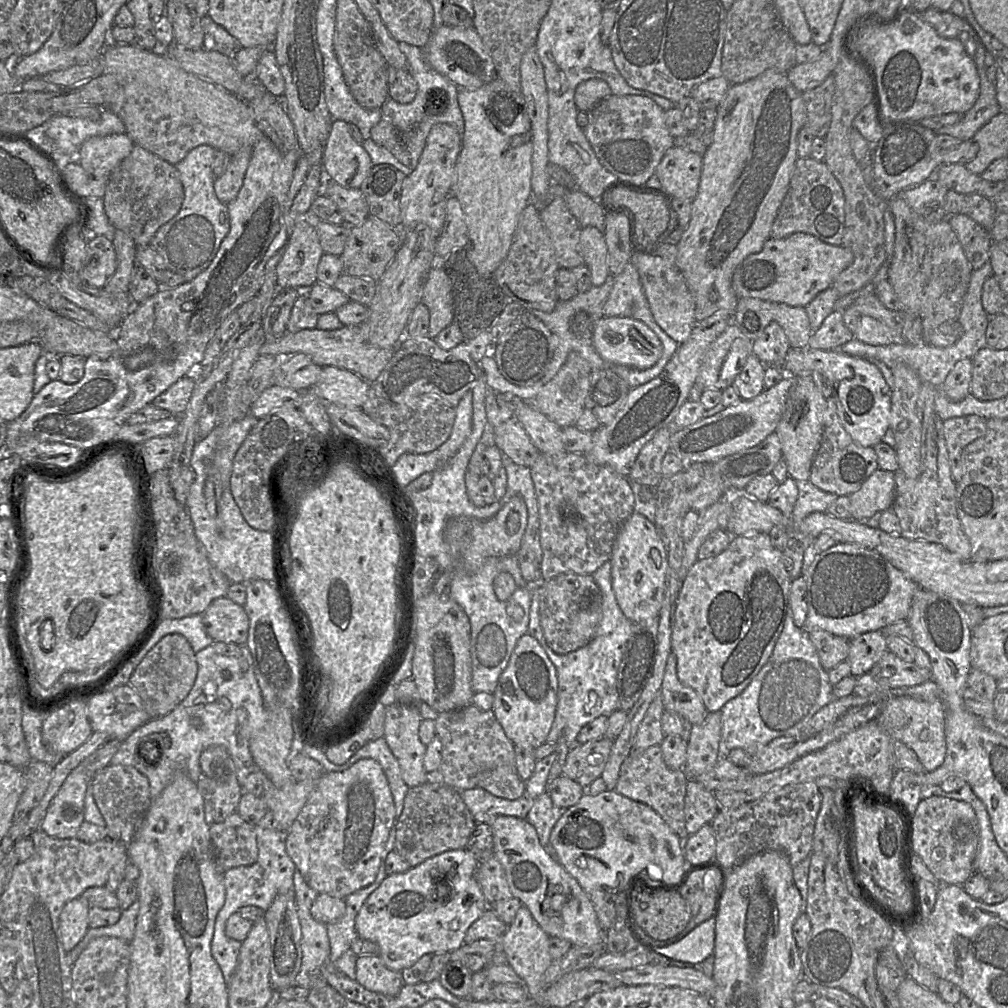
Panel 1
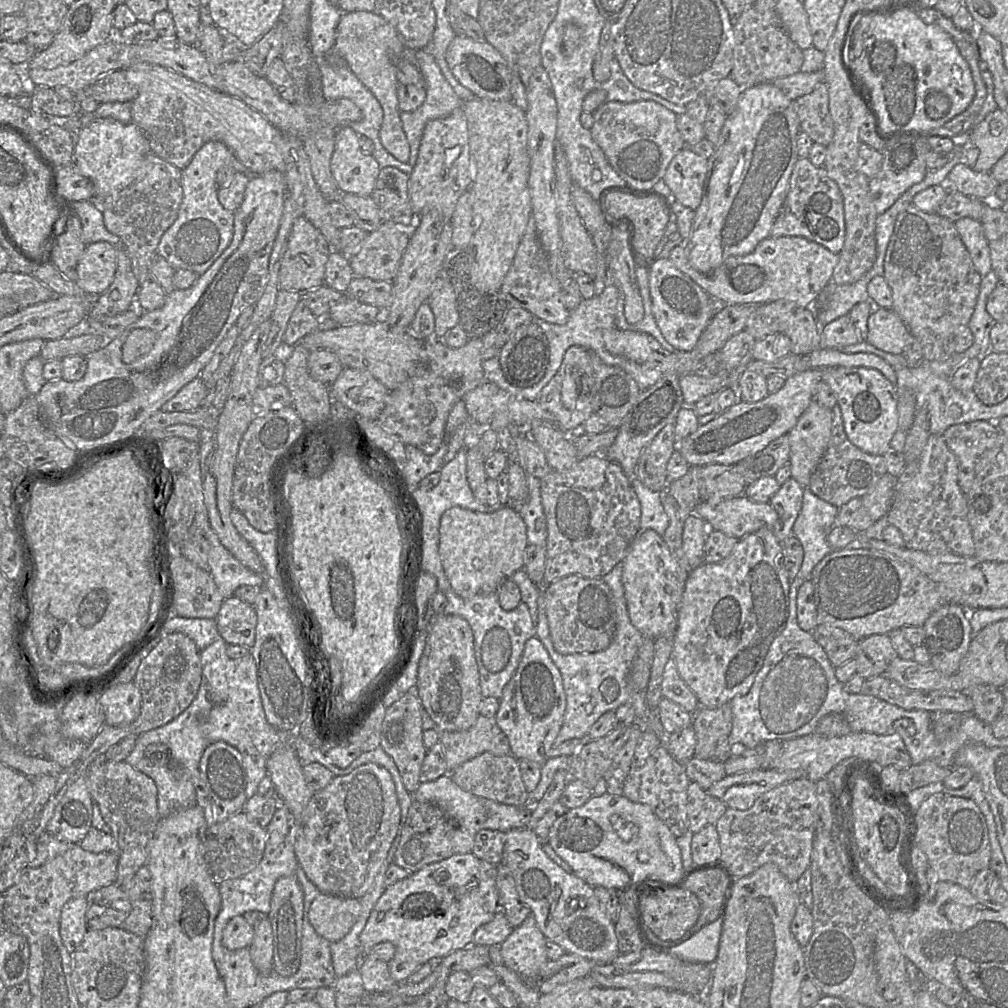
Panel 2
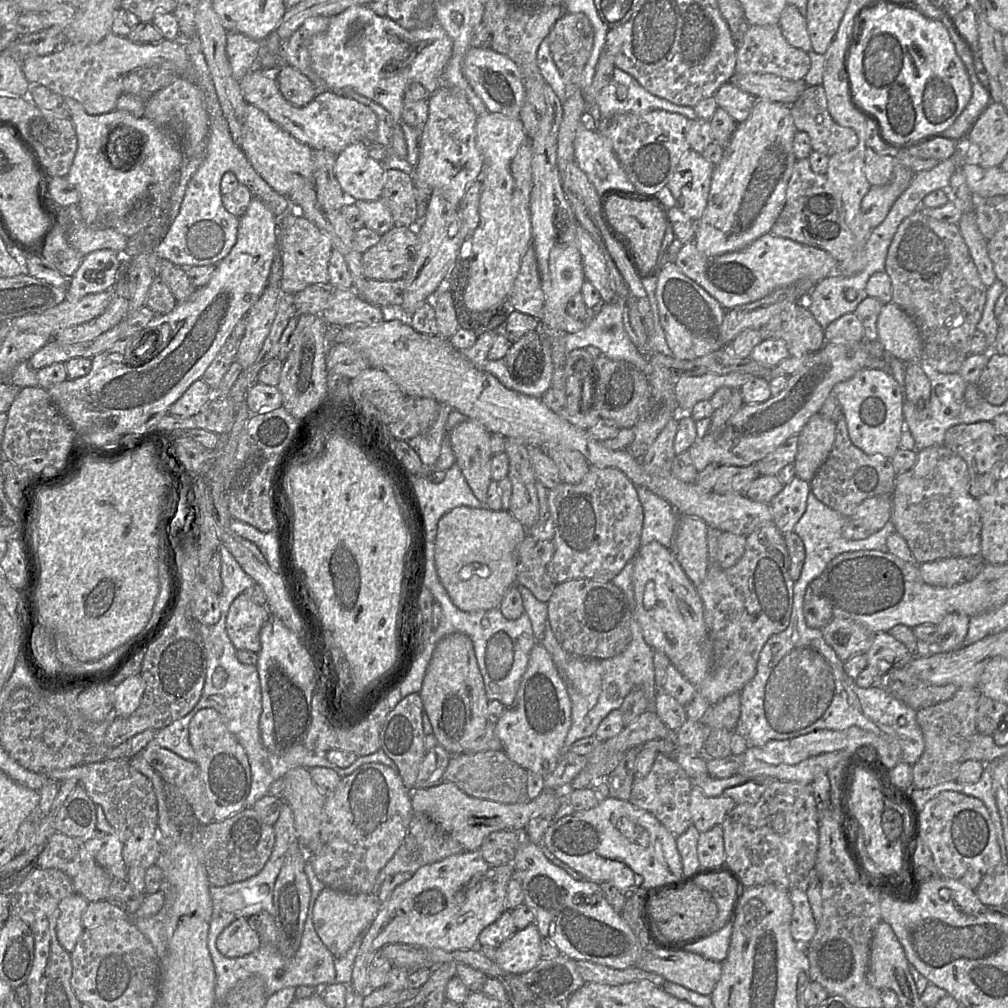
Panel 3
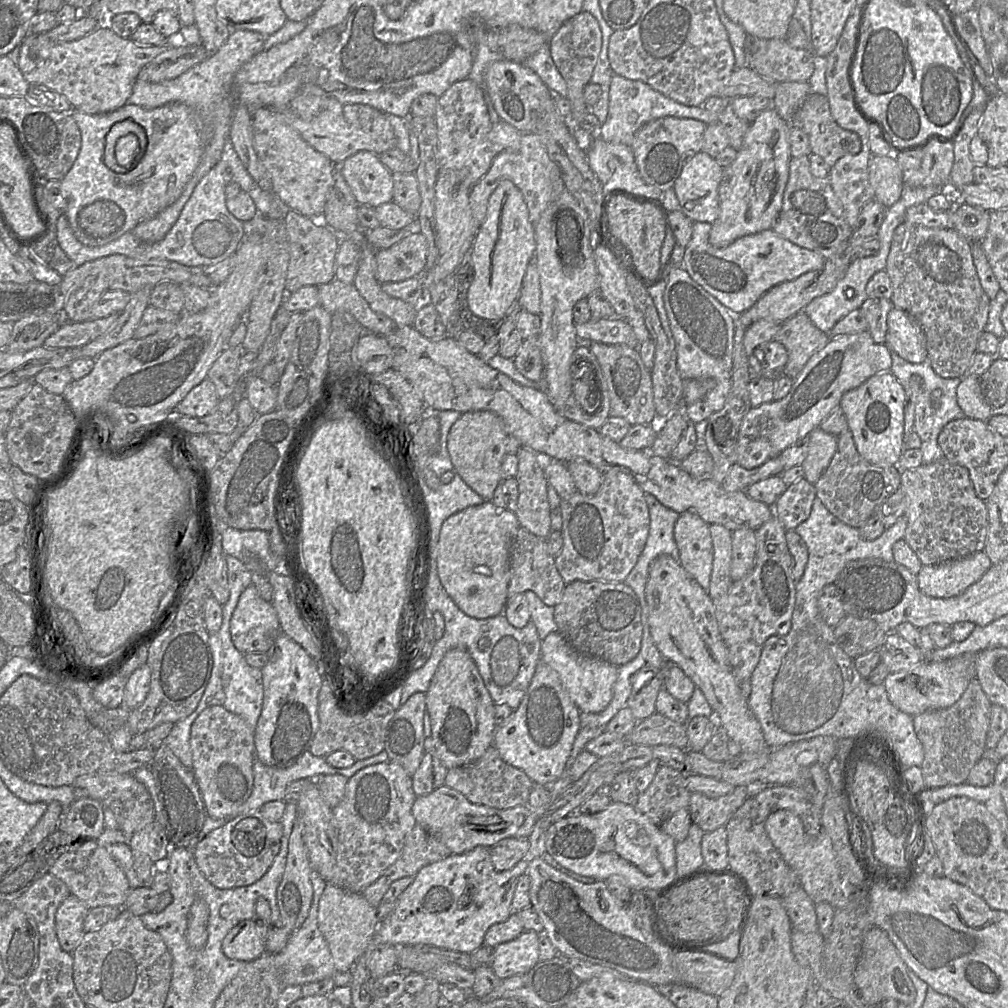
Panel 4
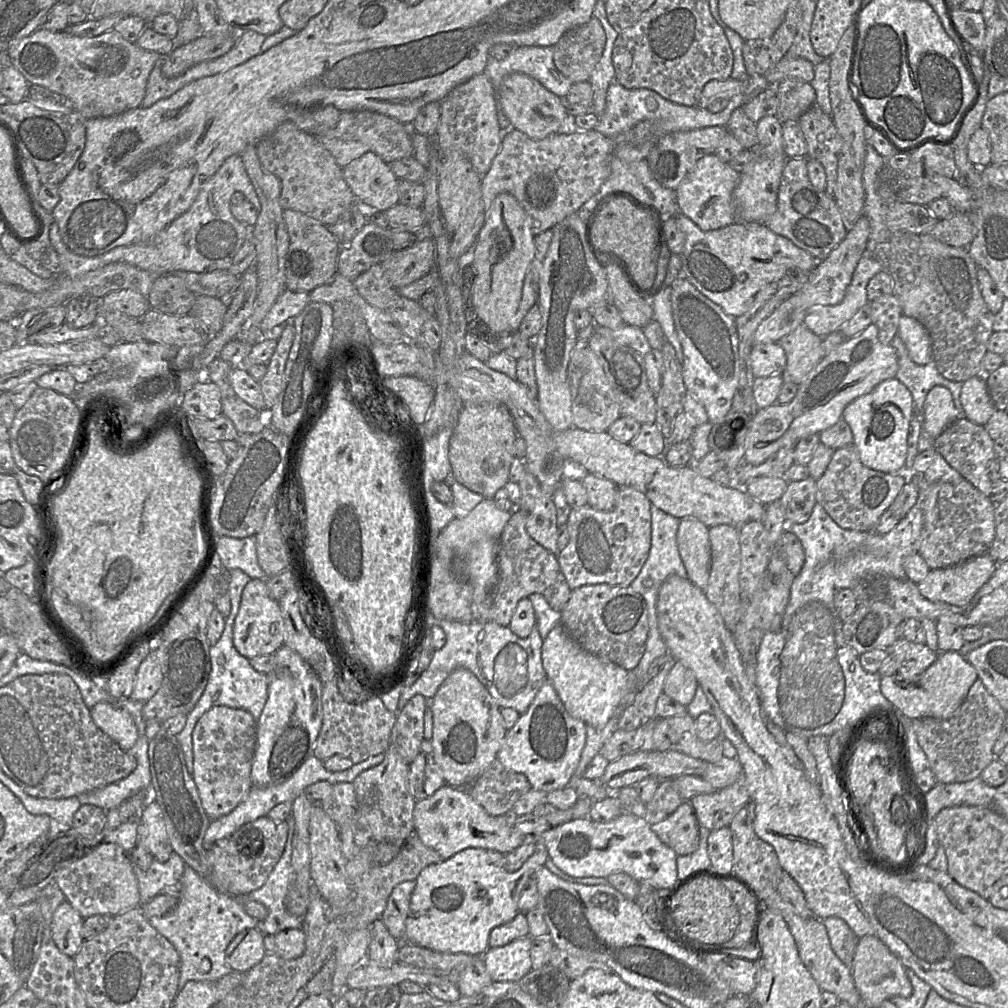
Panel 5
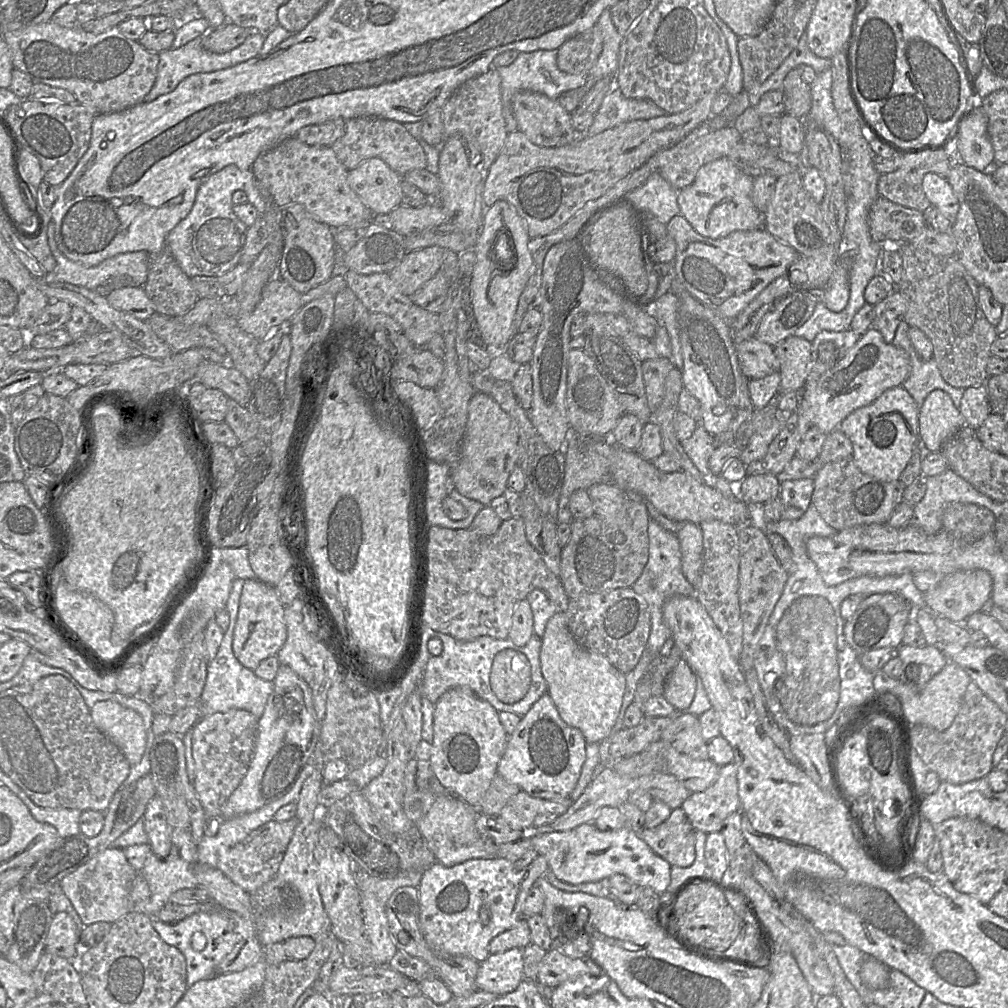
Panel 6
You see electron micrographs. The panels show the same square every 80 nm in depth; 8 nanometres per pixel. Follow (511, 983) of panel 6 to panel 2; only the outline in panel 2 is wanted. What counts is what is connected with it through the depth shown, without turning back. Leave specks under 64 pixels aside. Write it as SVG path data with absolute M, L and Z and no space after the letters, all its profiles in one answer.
M528 916L499 945L503 965L537 987L538 974L549 961L546 942L547 938L539 929L534 916Z

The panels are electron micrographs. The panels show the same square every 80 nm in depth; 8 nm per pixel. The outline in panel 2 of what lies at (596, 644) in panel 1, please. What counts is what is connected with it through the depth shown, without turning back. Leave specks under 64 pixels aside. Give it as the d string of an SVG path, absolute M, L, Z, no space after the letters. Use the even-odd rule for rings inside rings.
M621 561L602 578L612 591L616 605L615 635L610 645L603 651L567 655L558 653L554 649L550 638L545 612L544 593L543 591L539 591L539 598L537 600L538 621L535 627L535 637L541 641L551 660L560 671L566 695L564 719L558 736L554 741L554 746L558 746L572 739L587 738L587 733L591 726L596 723L604 713L608 711L616 711L622 704L631 702L636 712L635 723L644 727L644 729L651 730L659 738L661 746L667 747L667 740L670 734L664 729L658 711L647 705L645 691L632 693L631 689L628 688L628 668L641 646L642 637L644 636L633 626L629 619L623 585L621 582L622 569L623 565ZM586 705L591 707L592 712L589 714L585 711Z

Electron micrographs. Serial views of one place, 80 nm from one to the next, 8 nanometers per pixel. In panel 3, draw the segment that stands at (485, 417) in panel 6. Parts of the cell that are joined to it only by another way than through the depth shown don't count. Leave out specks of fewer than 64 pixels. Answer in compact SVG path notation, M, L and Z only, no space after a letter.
M466 418L449 433L449 438L456 464L466 482L475 497L486 503L487 490L492 481L491 433L479 421Z

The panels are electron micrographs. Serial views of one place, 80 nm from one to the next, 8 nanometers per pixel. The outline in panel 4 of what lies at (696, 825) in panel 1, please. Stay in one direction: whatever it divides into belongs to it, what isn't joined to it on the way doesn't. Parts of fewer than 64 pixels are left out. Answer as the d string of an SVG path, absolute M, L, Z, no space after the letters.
M739 785L734 790L720 797L708 797L701 793L690 793L689 811L694 824L699 826L705 833L714 831L720 826L725 826L728 820L733 816L736 810L750 796L751 788L746 785Z

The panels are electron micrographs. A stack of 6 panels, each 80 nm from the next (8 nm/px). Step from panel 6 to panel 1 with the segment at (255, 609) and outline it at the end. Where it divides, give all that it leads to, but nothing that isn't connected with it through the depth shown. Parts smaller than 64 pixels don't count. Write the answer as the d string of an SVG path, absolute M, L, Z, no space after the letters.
M226 596L214 599L202 613L206 633L214 640L224 643L246 645L249 618L243 606Z

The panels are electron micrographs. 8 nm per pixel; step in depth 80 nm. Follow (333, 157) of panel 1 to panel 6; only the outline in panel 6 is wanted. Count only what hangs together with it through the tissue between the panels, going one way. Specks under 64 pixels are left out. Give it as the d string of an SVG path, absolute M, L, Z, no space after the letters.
M379 157L368 158L348 171L349 186L373 214L389 214L402 205L400 186L402 180L402 176Z

